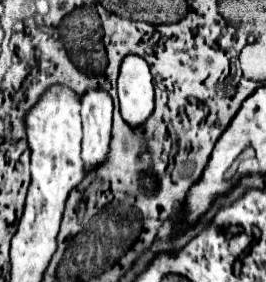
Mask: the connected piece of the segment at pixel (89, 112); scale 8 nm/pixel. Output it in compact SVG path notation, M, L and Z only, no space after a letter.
M90 90L82 98L82 160L84 170L96 170L110 150L112 98L104 90Z

